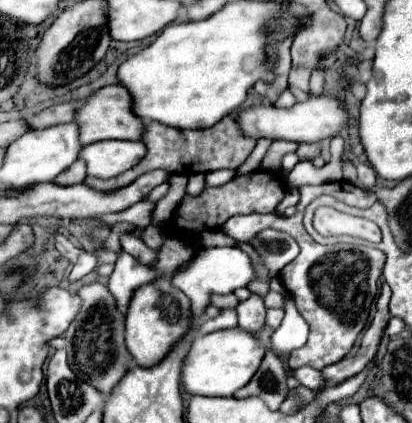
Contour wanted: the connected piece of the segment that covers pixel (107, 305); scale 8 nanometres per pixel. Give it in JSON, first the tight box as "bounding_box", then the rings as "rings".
{"bounding_box":[62,282,132,394],"rings":[[[100,282],[82,286],[78,294],[82,298],[82,308],[62,336],[66,340],[68,364],[84,382],[100,388],[104,394],[110,394],[132,362],[124,344],[124,316],[118,312],[114,296]]]}

